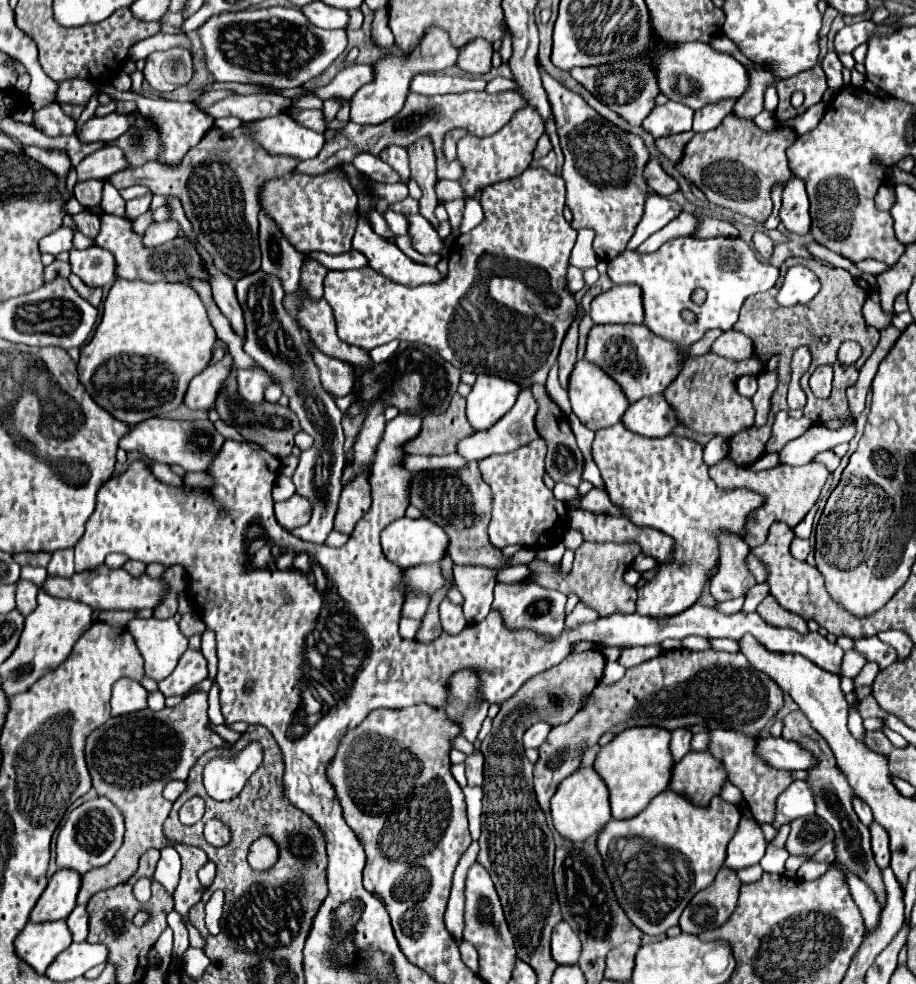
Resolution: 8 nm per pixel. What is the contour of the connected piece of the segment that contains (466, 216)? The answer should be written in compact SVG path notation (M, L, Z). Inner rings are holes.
M467 200L465 202L465 212L463 212L463 224L461 224L461 232L469 232L473 230L477 224L481 224L485 218L483 214L483 206L479 200Z

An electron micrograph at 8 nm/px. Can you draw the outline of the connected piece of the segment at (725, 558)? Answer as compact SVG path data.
M721 532L719 538L719 550L721 550L721 568L719 574L711 578L709 590L711 596L719 600L729 600L729 598L739 598L745 596L749 588L753 588L757 582L745 568L745 556L747 544L731 532Z

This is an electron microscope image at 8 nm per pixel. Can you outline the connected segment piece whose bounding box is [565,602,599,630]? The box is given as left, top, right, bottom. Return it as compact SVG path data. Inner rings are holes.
M581 602L575 606L575 610L565 618L565 626L567 628L579 628L579 626L583 626L583 624L589 624L589 622L595 622L599 616L597 616L597 612L595 610L591 610L591 608L587 608L587 606L583 606Z

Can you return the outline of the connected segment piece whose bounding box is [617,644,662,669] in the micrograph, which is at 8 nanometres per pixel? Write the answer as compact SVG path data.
M649 645L642 648L625 648L617 660L626 669L637 666L647 660L655 658L661 654L662 649L659 645Z

